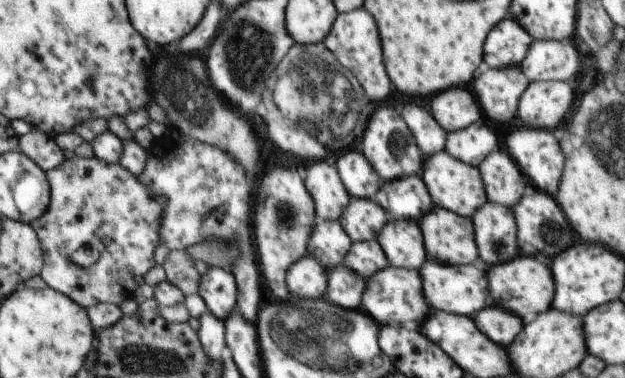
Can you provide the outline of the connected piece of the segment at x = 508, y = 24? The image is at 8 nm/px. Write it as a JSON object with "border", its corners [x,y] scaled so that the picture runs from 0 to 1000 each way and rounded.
{"border":[[[816,45],[805,50],[774,111],[774,167],[784,180],[830,175],[853,111],[851,98]]]}

